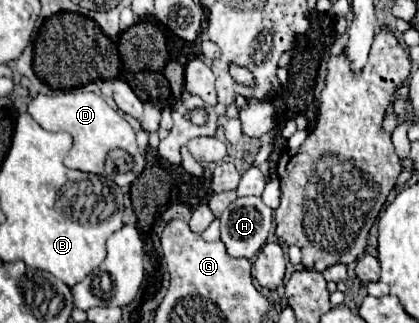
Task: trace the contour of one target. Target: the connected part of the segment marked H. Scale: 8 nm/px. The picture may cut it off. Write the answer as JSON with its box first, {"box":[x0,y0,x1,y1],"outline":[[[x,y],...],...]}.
{"box":[221,196,273,260],"outline":[[[257,196],[237,198],[221,214],[221,242],[231,258],[251,260],[267,240],[273,210]]]}

